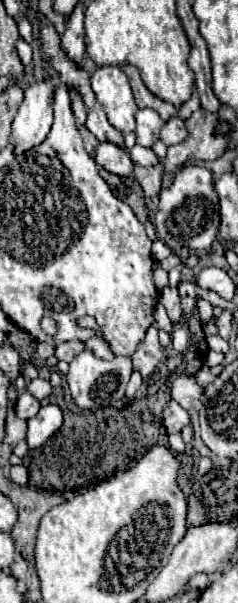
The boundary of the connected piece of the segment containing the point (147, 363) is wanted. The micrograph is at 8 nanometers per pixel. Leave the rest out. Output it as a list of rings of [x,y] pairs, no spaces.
[[[152,326],[148,328],[146,338],[140,342],[136,354],[132,356],[132,368],[140,372],[144,380],[148,380],[156,372],[162,360],[164,360],[164,350],[160,348],[160,342],[158,342],[158,330]]]

